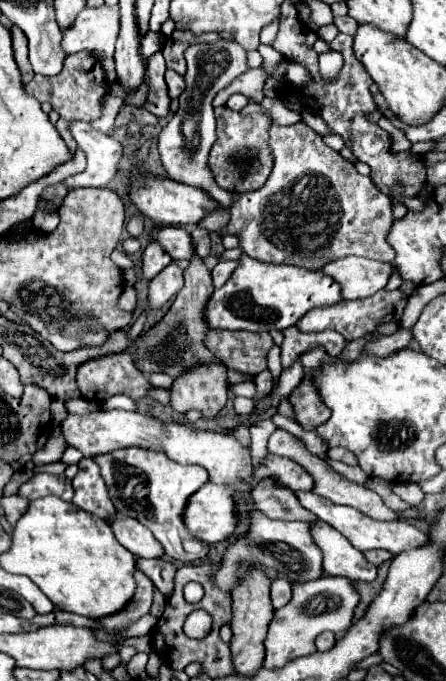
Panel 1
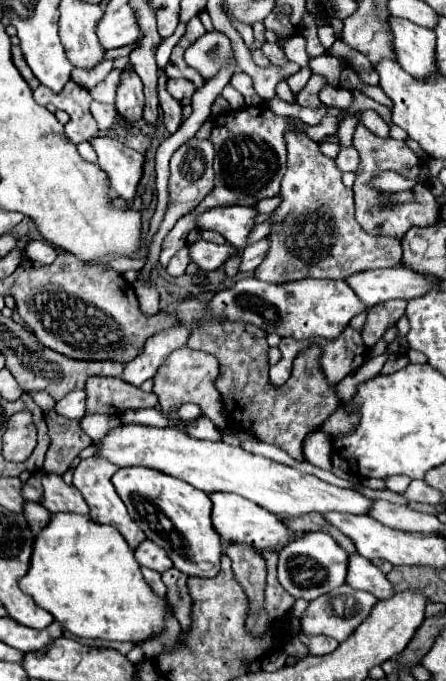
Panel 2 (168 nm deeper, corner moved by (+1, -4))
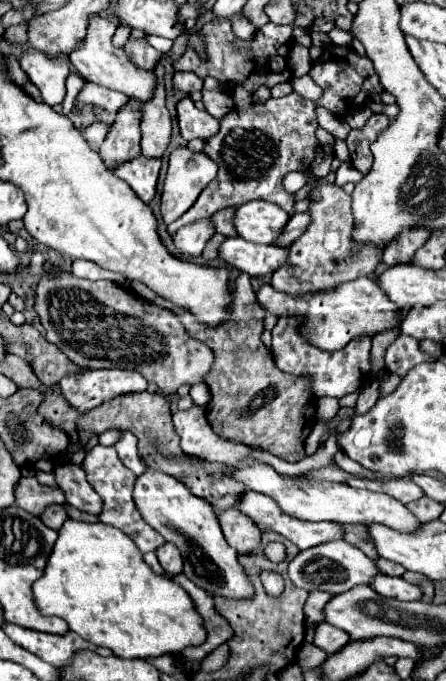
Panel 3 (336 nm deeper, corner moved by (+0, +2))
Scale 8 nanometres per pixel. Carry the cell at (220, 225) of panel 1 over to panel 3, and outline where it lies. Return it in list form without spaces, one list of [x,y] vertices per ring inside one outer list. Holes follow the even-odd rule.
[[[240,274],[232,296],[232,318],[218,328],[204,328],[182,308],[170,308],[170,312],[174,310],[174,314],[178,314],[190,338],[204,342],[214,352],[214,364],[204,378],[212,396],[206,406],[206,420],[224,440],[266,450],[286,462],[298,462],[306,456],[304,442],[316,424],[314,396],[308,388],[310,382],[280,372],[270,350],[262,344],[260,334],[264,330],[264,308],[246,304],[258,302],[248,274]]]

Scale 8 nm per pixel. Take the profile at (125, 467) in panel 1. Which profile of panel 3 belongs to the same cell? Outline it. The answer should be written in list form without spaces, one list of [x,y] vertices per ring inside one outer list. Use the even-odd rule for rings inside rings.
[[[148,468],[138,476],[134,486],[134,502],[142,518],[160,532],[166,542],[172,542],[184,558],[184,574],[212,596],[224,596],[230,600],[246,600],[254,596],[252,582],[248,580],[242,564],[238,564],[238,552],[228,546],[220,530],[212,504],[190,494],[190,490],[176,478]]]

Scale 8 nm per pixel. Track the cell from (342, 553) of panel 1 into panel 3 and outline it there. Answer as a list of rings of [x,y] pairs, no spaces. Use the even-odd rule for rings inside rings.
[[[378,574],[372,582],[372,588],[384,596],[384,598],[396,598],[396,600],[420,600],[422,598],[422,588],[416,586],[416,584],[410,584],[402,578],[392,578],[392,576],[384,576],[384,574]]]

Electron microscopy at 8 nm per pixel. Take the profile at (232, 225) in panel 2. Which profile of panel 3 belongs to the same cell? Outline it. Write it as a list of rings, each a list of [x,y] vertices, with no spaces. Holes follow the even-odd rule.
[[[252,200],[248,204],[242,204],[236,210],[234,224],[236,224],[238,236],[248,242],[276,244],[288,220],[290,220],[288,212],[284,212],[278,204]]]

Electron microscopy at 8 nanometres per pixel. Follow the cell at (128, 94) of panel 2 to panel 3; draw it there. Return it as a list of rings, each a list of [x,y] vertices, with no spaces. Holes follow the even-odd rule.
[[[130,100],[126,108],[118,112],[114,126],[110,128],[106,140],[102,142],[98,154],[108,170],[114,170],[116,164],[134,160],[140,156],[140,102]]]

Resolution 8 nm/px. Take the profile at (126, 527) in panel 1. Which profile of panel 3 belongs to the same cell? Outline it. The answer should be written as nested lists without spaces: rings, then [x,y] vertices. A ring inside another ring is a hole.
[[[164,544],[162,548],[156,550],[156,554],[168,576],[176,576],[182,572],[182,556],[180,556],[180,550],[174,548],[174,544]]]

